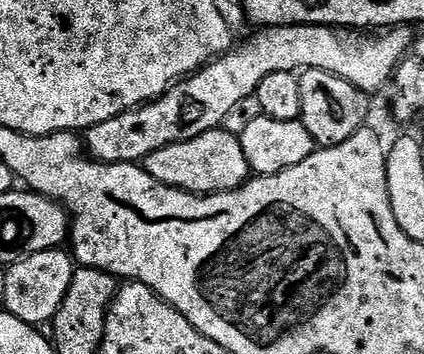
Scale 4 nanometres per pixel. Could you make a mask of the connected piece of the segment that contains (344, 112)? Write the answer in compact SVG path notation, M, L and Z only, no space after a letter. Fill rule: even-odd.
M307 68L300 73L303 90L303 110L300 121L307 126L314 145L329 147L347 142L360 128L366 127L370 97L351 82L331 74L327 70Z

